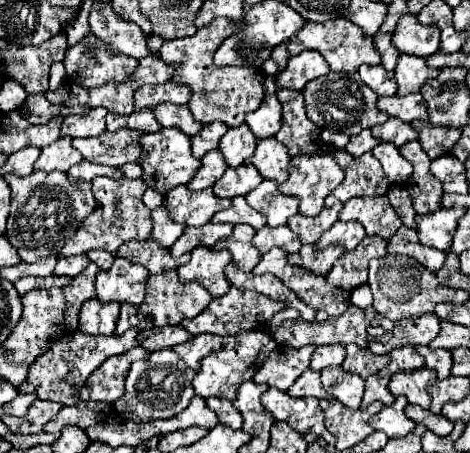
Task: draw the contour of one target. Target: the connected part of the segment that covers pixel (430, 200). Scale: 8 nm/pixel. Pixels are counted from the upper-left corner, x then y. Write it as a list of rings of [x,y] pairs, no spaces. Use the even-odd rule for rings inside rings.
[[[417,140],[401,146],[399,152],[401,152],[403,158],[407,158],[413,164],[413,174],[405,182],[405,188],[413,198],[415,212],[427,214],[427,212],[439,210],[443,190],[441,190],[441,182],[429,172],[431,158],[423,152],[423,148]]]

